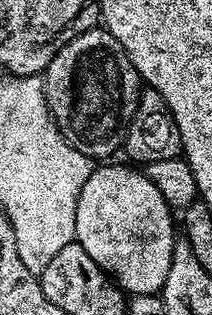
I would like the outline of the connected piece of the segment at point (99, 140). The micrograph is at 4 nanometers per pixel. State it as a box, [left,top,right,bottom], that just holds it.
[43,26,140,158]

